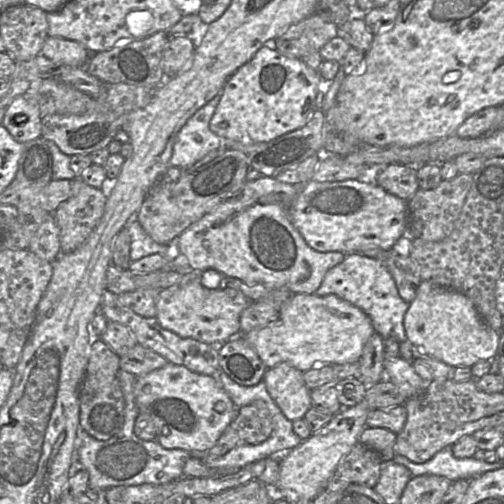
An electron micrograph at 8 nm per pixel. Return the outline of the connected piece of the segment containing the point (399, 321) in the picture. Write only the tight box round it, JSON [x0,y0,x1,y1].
[315,253,410,343]

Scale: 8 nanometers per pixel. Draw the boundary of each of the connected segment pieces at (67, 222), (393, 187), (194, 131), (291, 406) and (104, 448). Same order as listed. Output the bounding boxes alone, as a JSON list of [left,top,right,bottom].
[[53,177,107,253],[376,164,419,200],[170,91,222,167],[263,363,312,421],[77,369,207,493]]

